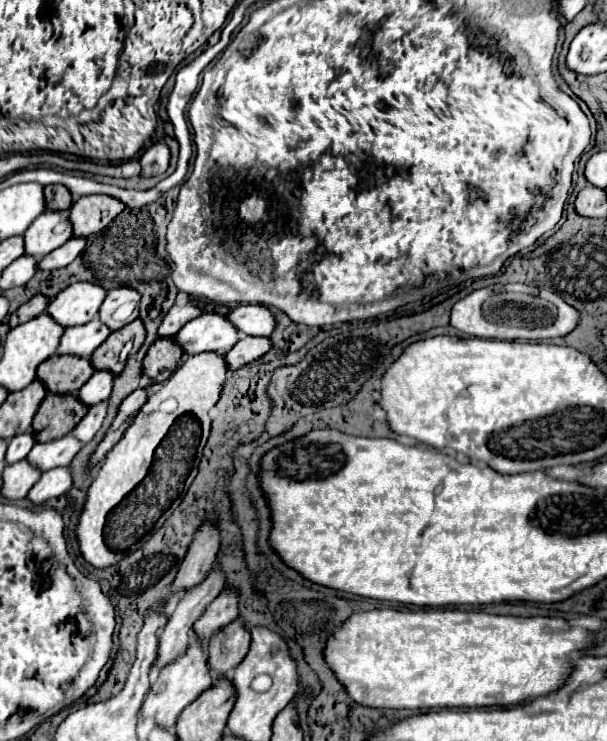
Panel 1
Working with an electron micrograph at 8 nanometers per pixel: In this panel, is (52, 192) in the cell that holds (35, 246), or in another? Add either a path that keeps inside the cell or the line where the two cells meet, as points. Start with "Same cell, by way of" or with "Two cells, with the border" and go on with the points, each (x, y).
Two cells, with the border (46, 210), (70, 210)

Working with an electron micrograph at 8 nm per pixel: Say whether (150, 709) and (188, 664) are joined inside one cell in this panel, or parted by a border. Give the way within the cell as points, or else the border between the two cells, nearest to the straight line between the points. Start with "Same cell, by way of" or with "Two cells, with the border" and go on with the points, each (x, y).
Same cell, by way of (175, 681)

